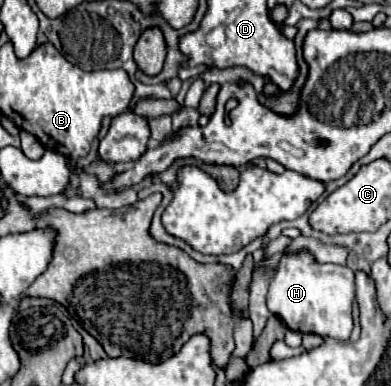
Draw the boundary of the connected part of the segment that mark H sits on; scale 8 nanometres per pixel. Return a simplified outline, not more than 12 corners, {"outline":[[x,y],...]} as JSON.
{"outline":[[285,254],[267,306],[287,328],[347,340],[353,270]]}

